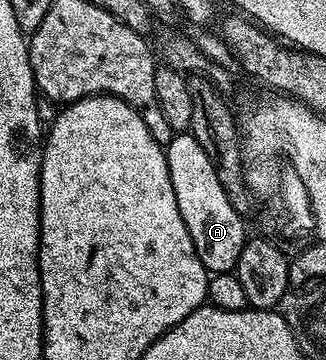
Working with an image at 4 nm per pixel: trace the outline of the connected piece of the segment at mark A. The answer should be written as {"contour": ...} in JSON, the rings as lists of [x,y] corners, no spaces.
{"contour":[[[190,131],[176,134],[165,145],[165,151],[169,178],[173,182],[173,194],[177,194],[177,210],[181,210],[181,218],[185,218],[189,238],[193,238],[193,246],[201,262],[211,274],[234,272],[235,263],[249,239],[249,233],[243,229],[244,217],[233,210],[225,194],[225,186],[221,186],[217,179],[217,170],[213,162],[209,162],[209,154],[205,154],[201,142],[197,142]]]}

